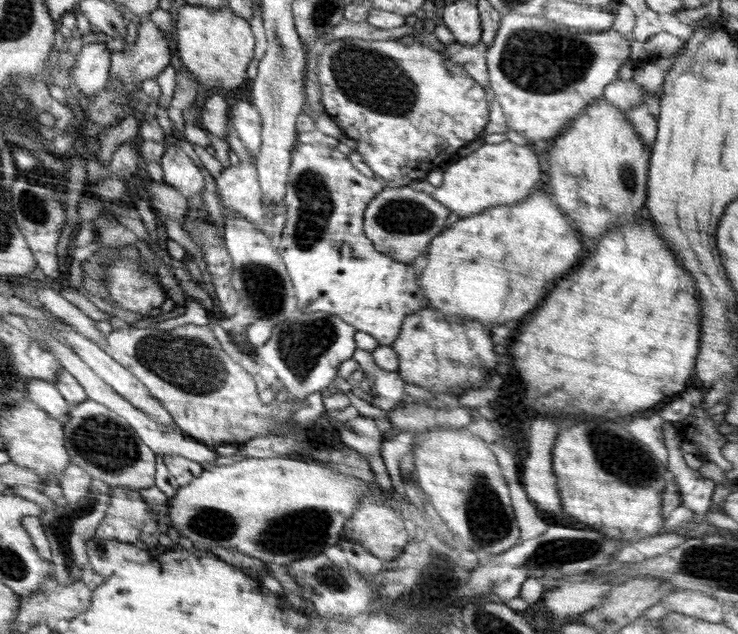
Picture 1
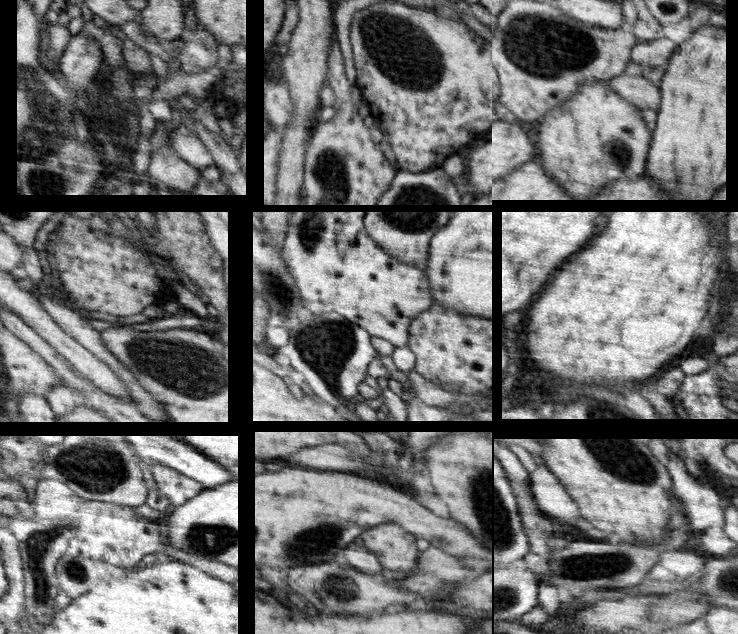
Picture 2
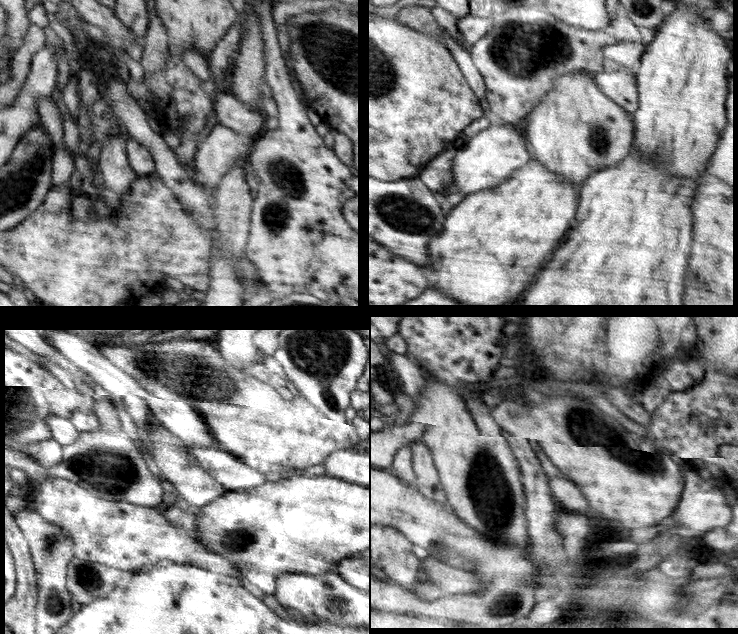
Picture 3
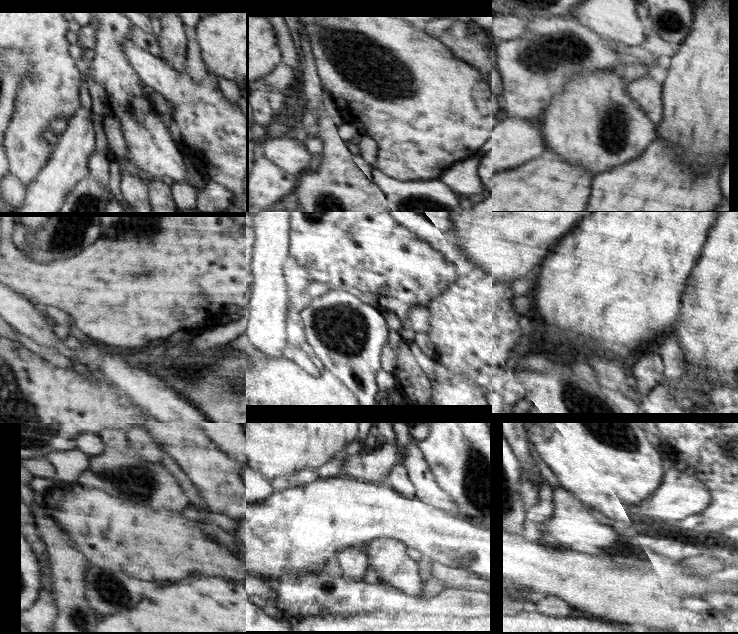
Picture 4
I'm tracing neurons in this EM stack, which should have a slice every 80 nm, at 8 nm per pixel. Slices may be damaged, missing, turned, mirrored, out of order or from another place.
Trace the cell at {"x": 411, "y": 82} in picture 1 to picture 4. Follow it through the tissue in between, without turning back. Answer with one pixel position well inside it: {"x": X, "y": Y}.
{"x": 432, "y": 111}

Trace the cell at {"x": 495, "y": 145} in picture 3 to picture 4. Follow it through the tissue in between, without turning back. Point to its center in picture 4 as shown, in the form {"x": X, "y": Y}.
{"x": 514, "y": 142}

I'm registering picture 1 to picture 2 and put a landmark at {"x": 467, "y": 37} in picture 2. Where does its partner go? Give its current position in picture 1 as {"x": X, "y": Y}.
{"x": 434, "y": 62}

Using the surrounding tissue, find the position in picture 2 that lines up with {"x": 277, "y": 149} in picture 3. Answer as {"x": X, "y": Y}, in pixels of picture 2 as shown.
{"x": 328, "y": 145}

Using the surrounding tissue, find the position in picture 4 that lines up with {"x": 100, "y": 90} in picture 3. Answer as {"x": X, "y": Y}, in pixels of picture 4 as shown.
{"x": 140, "y": 140}

